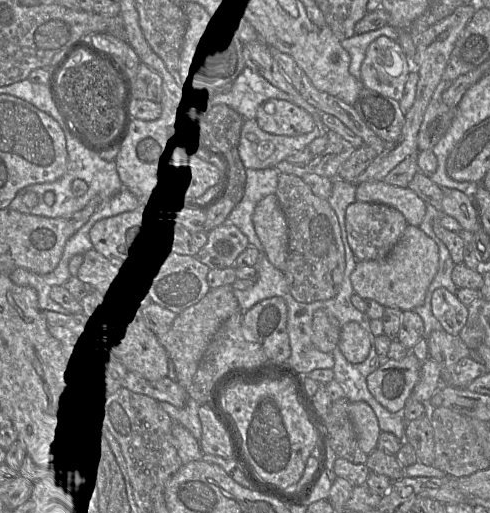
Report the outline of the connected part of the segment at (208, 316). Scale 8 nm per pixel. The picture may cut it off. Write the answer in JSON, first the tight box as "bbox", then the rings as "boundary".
{"bbox":[157,285,240,389],"boundary":[[[231,285],[211,288],[201,300],[177,314],[168,330],[157,336],[174,364],[178,384],[184,389],[190,386],[199,363],[215,333],[238,310],[240,310],[238,300]]]}

